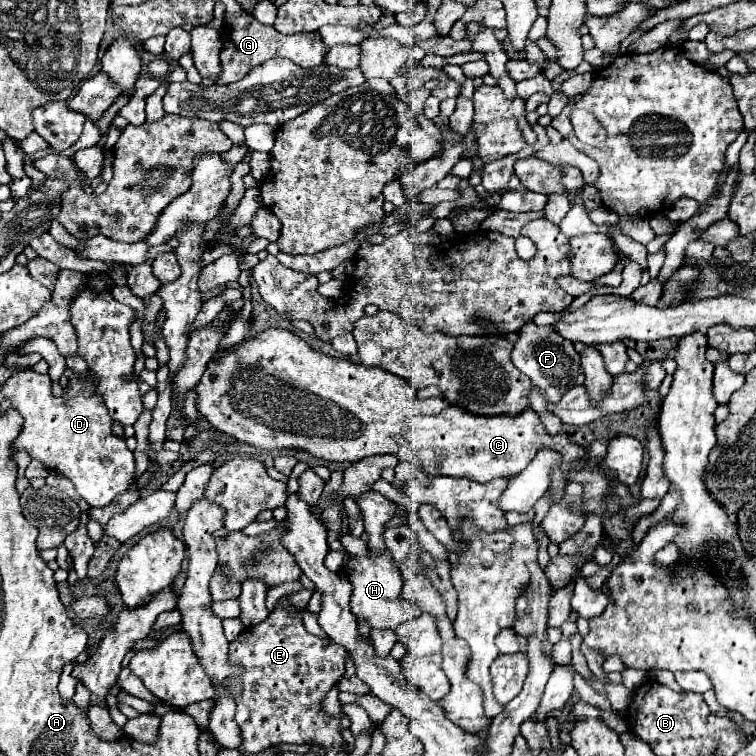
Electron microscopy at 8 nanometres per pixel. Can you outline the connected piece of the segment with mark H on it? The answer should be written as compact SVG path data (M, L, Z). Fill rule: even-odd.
M369 548L364 557L352 556L350 562L346 562L346 576L354 588L352 590L352 614L362 618L370 628L396 630L400 624L422 614L416 606L410 606L410 602L402 602L398 598L400 588L402 588L402 578L388 550L376 554L376 558L372 557Z

